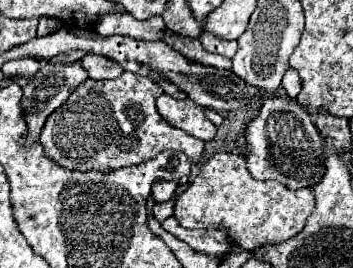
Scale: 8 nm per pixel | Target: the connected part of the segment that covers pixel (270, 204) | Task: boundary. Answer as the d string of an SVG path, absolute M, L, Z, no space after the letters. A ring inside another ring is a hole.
M218 152L207 159L190 188L178 196L174 218L184 228L216 228L226 232L228 242L242 250L254 250L262 244L284 242L296 236L314 210L314 194L310 188L290 190L274 180L254 180L243 156Z

